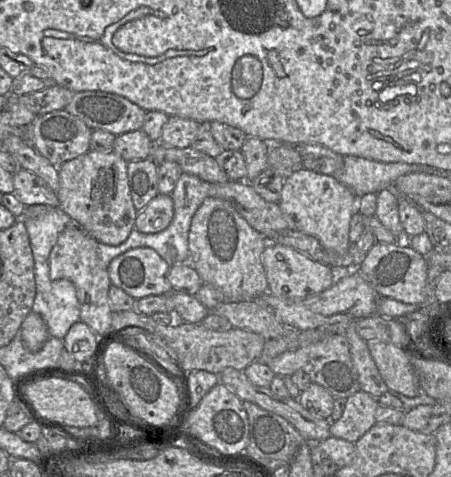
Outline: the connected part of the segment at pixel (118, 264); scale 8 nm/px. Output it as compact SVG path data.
M148 247L129 249L108 265L111 284L134 299L169 295L172 292L167 280L169 270L167 262Z

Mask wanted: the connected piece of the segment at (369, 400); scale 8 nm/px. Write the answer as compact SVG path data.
M362 390L349 396L346 398L346 405L342 416L336 421L330 420L330 436L355 443L374 424L376 424L376 410L379 405L377 398L374 398L369 393Z

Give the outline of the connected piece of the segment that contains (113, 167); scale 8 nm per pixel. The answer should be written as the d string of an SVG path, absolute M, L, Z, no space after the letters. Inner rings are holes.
M93 150L58 167L58 207L98 243L120 245L135 228L138 211L132 202L127 167L128 162L114 151Z

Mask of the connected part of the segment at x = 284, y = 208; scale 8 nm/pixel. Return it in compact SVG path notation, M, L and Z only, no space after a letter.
M301 169L287 178L278 202L288 228L315 237L327 250L346 254L350 247L350 221L356 212L358 198L334 176Z

